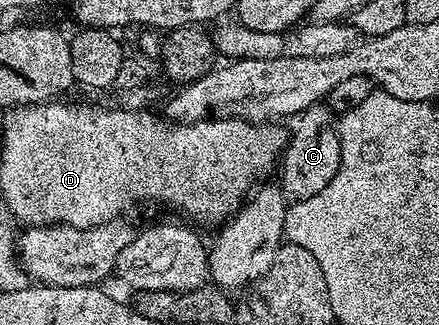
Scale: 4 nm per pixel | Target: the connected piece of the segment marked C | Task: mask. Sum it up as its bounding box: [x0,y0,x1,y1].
[277,104,341,204]

